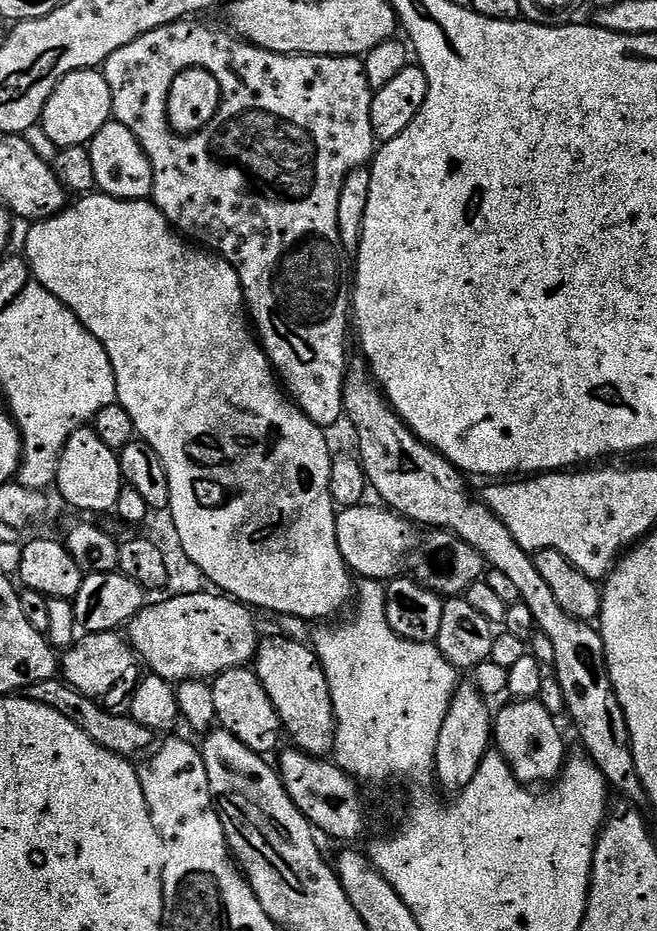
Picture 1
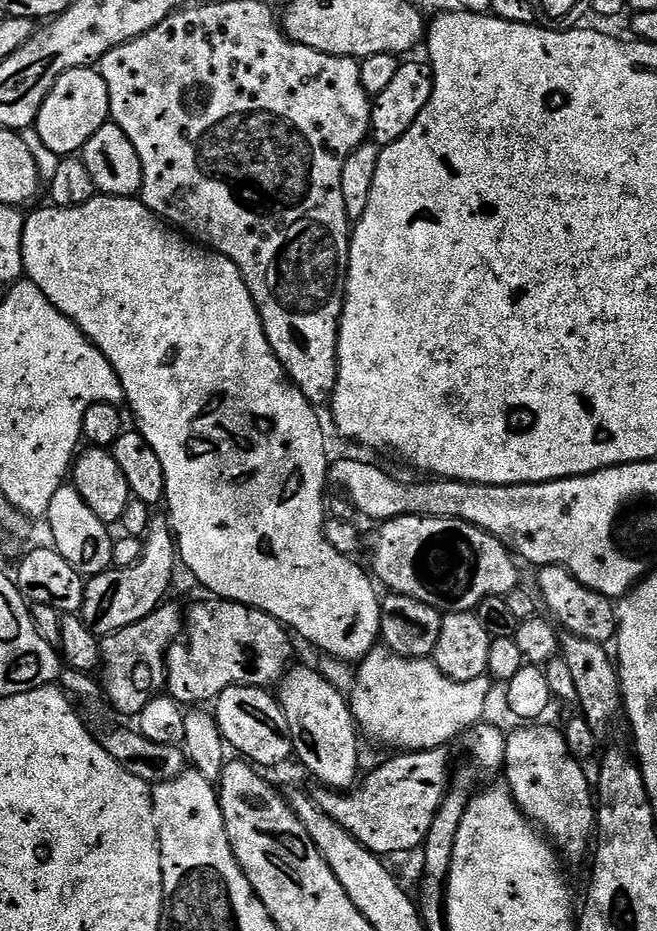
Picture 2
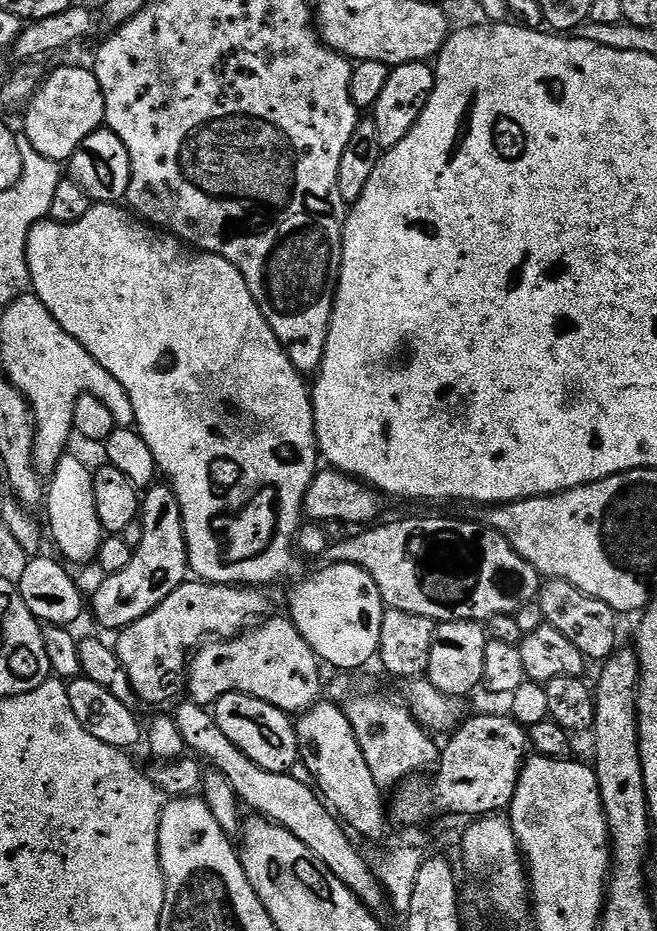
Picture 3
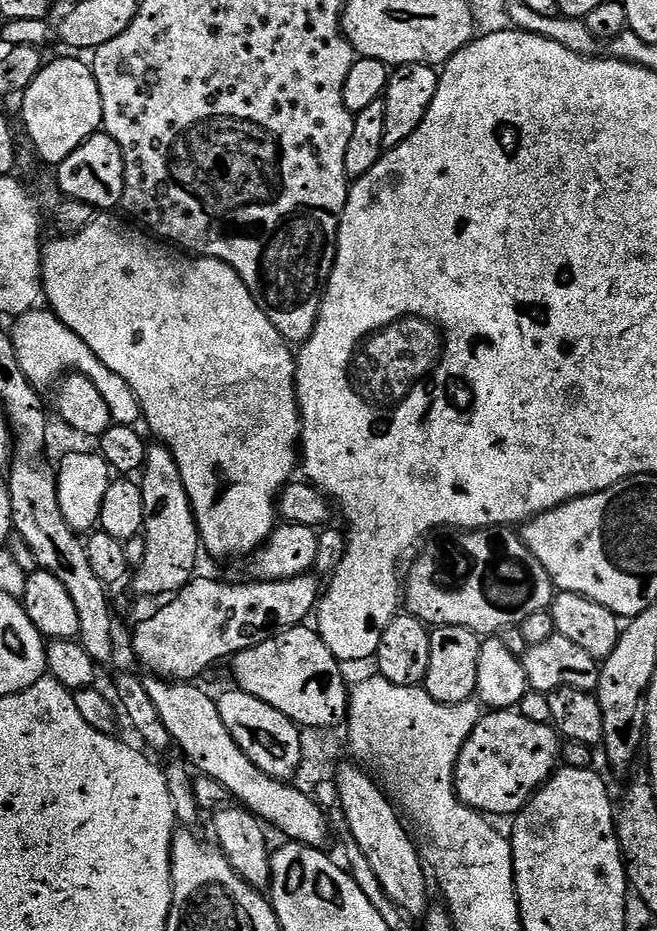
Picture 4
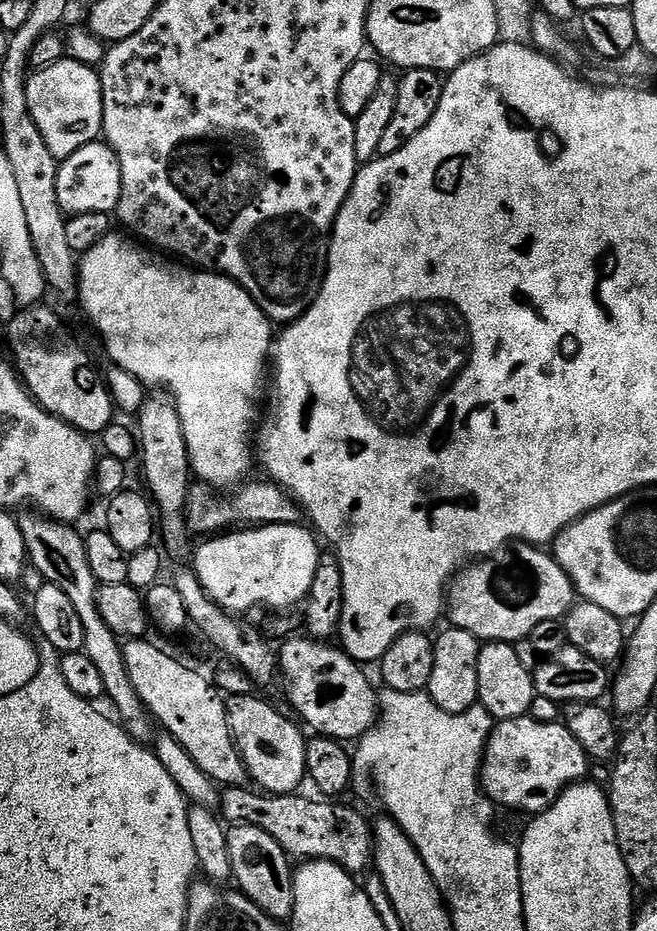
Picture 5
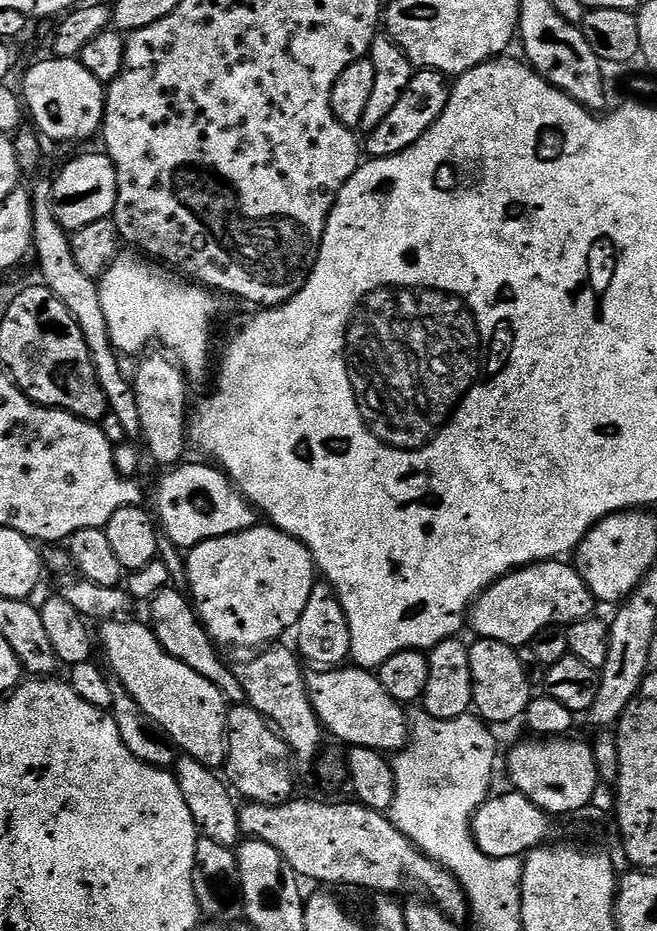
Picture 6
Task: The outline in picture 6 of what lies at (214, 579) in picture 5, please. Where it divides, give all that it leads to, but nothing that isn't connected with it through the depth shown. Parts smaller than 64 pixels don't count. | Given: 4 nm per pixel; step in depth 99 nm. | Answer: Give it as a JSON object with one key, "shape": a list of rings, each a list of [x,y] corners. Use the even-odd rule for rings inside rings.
{"shape":[[[257,526],[222,538],[207,540],[186,556],[186,585],[200,621],[217,645],[260,650],[271,645],[283,632],[297,627],[306,602],[318,581],[318,569],[307,546],[271,526]]]}

